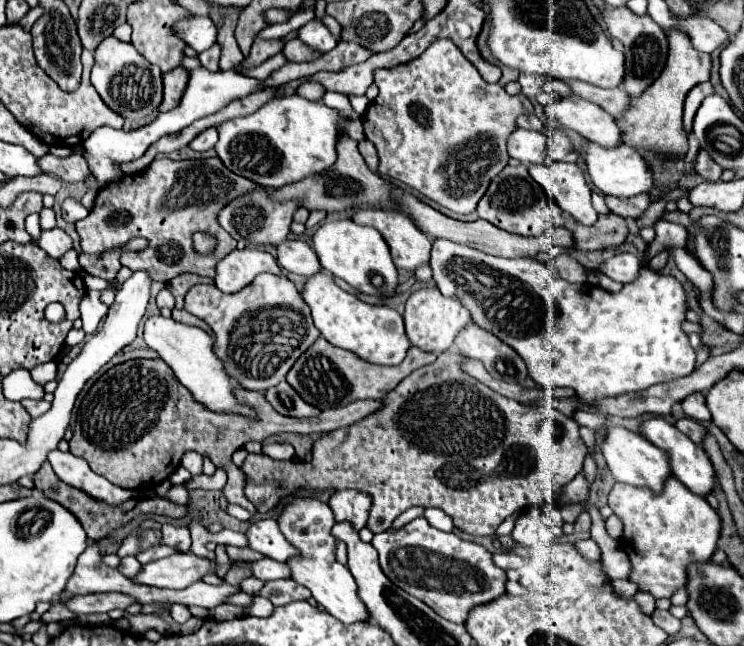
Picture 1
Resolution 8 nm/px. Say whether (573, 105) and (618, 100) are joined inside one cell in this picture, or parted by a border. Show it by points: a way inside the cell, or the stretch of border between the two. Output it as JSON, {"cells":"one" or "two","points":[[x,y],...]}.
{"cells":"two","points":[[572,93],[581,96],[581,98],[586,98],[589,102],[598,104],[603,110],[606,110],[611,116],[615,117]]}

